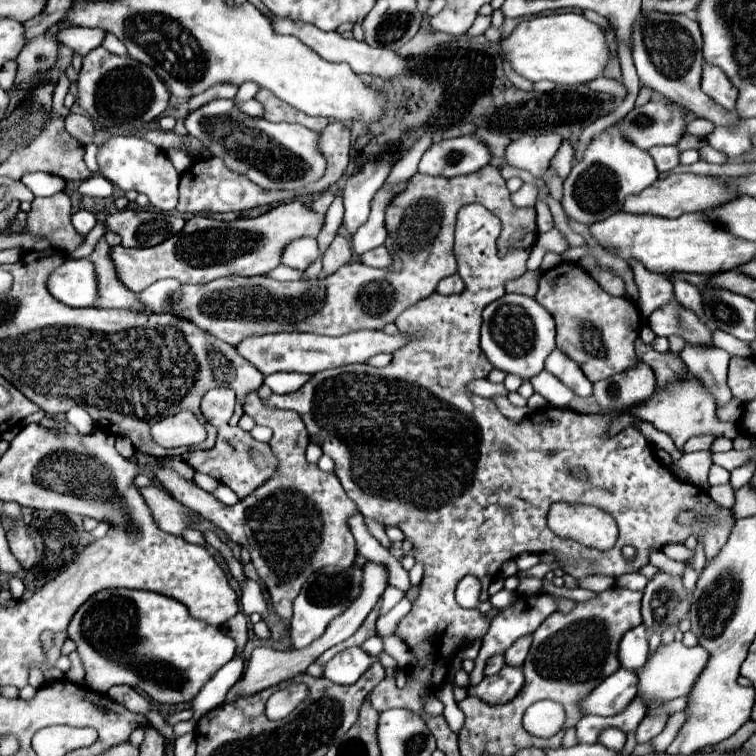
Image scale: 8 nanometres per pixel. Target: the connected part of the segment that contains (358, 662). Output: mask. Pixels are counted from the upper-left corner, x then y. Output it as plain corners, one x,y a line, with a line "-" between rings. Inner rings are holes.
360,647
344,649
324,665
322,677
338,685
352,685
364,673
364,669
372,665
372,661
378,661
378,657
370,657

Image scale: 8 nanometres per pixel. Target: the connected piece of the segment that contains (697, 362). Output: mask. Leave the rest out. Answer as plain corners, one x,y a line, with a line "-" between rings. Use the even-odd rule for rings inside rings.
686,345
680,357
686,363
690,375
706,385
706,389
716,397
718,407
724,407
732,399
730,387
726,383
730,355
724,349

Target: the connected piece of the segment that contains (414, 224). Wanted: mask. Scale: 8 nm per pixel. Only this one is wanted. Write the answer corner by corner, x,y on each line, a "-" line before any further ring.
484,165
472,175
460,175
460,177
428,177
422,173
416,173
408,181
406,193
400,193
390,205
396,205
398,211
386,211
386,247
390,251
410,251
410,255
396,253
392,269
370,269
364,263
352,263
340,267
336,273
324,279
308,279
308,281
276,281
266,275
256,277
222,277
206,285
182,285
176,279
162,279
150,285
140,293
140,299
144,307
158,311
176,313
196,325
200,329
212,333
214,337
224,339
226,343
238,345
246,337
252,335
268,335
268,333
318,333
318,335
344,335
356,329
382,329
386,323
392,323
398,313
402,313
406,307
418,303
420,299
432,295
436,291
436,285
442,277
456,273
456,257
454,257
454,225
456,225
456,213
460,207
468,203
480,203
488,207
500,221
502,221
502,237
500,243
506,245
508,237
508,249
514,247
514,239
518,233
522,233
524,223
524,245
534,245
536,241
536,211
534,207
520,209
510,201
510,191
506,187
506,181
502,179
500,171
494,165

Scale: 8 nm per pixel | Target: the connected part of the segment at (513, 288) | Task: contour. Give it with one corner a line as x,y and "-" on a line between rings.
524,273
518,279
506,281
506,291
508,293
520,293
520,295
534,297
536,289
538,289
538,279
540,279
540,273

